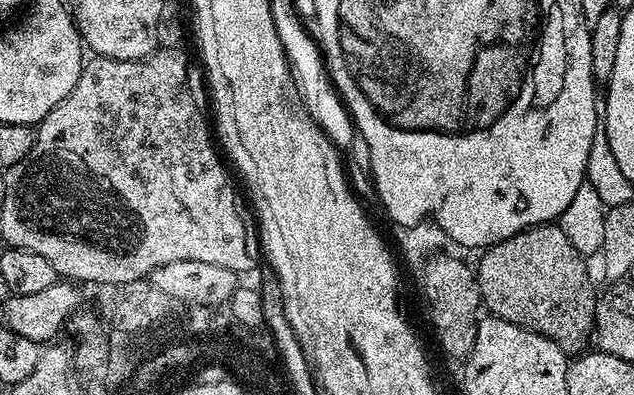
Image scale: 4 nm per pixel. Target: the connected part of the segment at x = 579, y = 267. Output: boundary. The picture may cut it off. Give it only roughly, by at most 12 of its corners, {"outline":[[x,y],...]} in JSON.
{"outline":[[560,225],[488,247],[475,273],[484,309],[590,345],[599,294]]}

